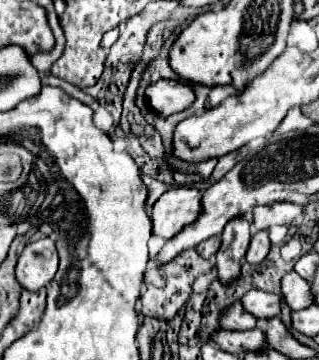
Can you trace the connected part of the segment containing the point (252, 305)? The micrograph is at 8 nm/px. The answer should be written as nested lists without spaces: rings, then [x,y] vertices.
[[[257,288],[249,290],[241,298],[243,308],[259,320],[267,320],[267,316],[279,316],[279,312],[281,312],[279,302],[281,302],[281,298],[277,294],[263,292],[263,290],[257,290]]]

